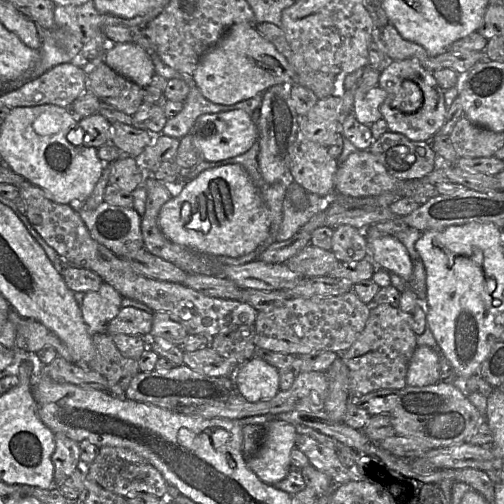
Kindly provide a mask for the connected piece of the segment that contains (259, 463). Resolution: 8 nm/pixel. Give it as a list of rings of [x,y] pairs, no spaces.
[[[270,420],[255,453],[246,457],[247,467],[269,485],[283,480],[291,470],[291,451],[296,447],[296,428],[281,420]]]

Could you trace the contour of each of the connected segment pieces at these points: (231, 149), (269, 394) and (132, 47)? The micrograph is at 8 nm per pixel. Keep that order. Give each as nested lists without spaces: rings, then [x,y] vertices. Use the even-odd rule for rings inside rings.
[[[236,109],[199,116],[189,134],[200,159],[219,162],[247,152],[258,138],[258,126],[250,114]]]
[[[253,356],[234,373],[236,393],[250,402],[271,399],[280,391],[279,371],[261,358]]]
[[[116,43],[104,53],[104,63],[141,88],[149,86],[156,73],[149,54],[136,43]]]

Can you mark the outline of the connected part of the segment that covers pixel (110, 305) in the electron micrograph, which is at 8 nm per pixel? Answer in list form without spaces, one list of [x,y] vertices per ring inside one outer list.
[[[104,282],[99,290],[85,293],[80,308],[83,320],[91,333],[105,331],[107,324],[121,310],[122,298],[113,286]]]

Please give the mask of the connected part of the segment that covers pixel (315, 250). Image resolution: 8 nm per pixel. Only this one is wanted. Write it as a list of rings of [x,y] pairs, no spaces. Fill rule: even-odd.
[[[312,244],[286,261],[286,265],[301,277],[327,276],[339,260],[332,250],[324,250]]]

